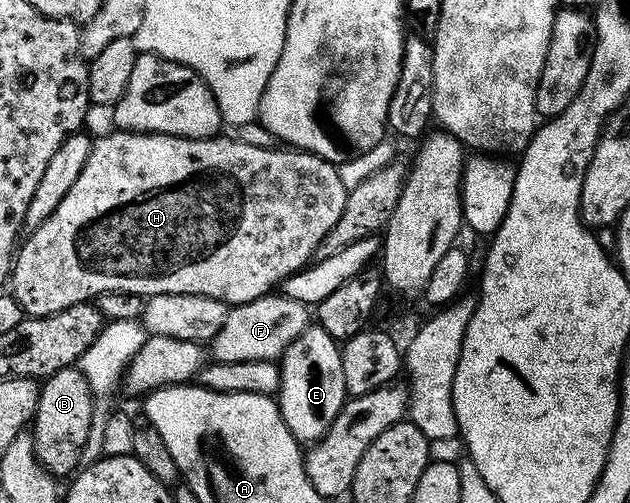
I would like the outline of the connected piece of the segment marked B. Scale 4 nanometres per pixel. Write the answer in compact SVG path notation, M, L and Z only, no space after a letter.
M79 367L62 368L42 381L37 410L29 431L37 462L41 462L45 471L56 478L70 477L83 464L83 451L94 413L93 393Z

